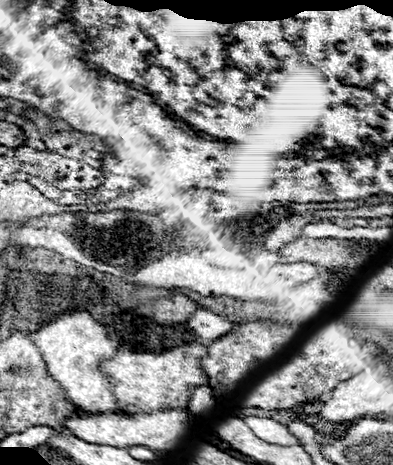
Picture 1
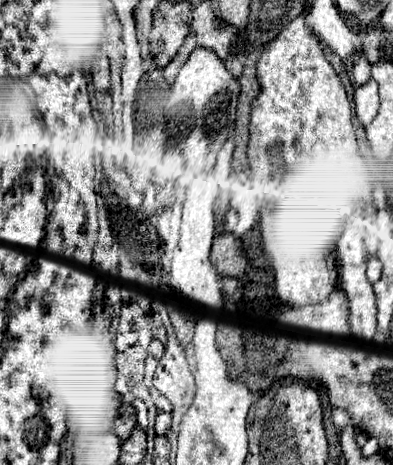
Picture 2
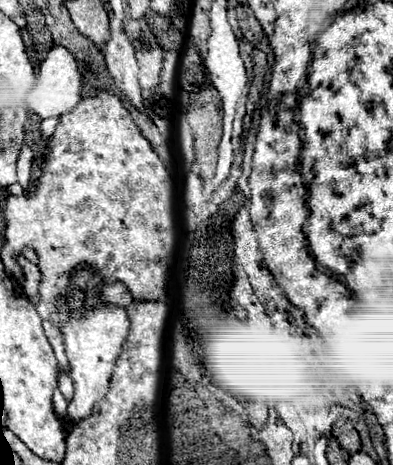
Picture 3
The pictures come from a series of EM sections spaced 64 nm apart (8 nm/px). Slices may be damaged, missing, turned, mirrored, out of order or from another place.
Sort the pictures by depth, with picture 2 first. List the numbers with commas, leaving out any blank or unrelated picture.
2, 1, 3

